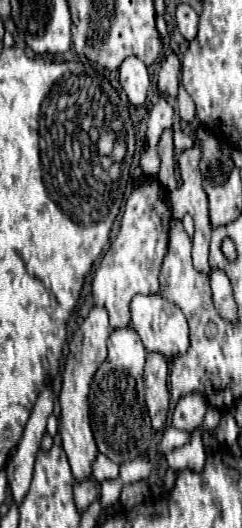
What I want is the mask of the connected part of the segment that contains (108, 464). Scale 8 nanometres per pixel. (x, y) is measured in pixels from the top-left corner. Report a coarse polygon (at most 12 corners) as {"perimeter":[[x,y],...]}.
{"perimeter":[[98,454],[94,462],[94,478],[116,480],[120,466]]}

